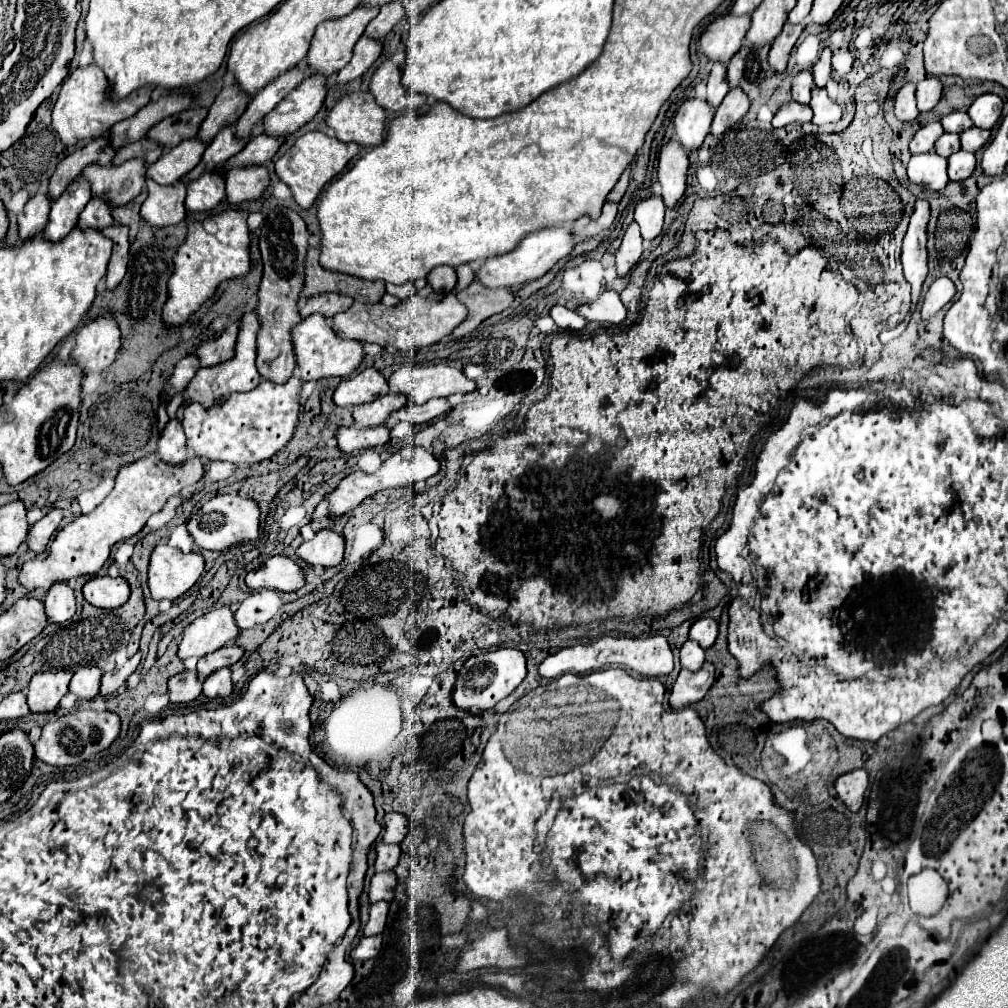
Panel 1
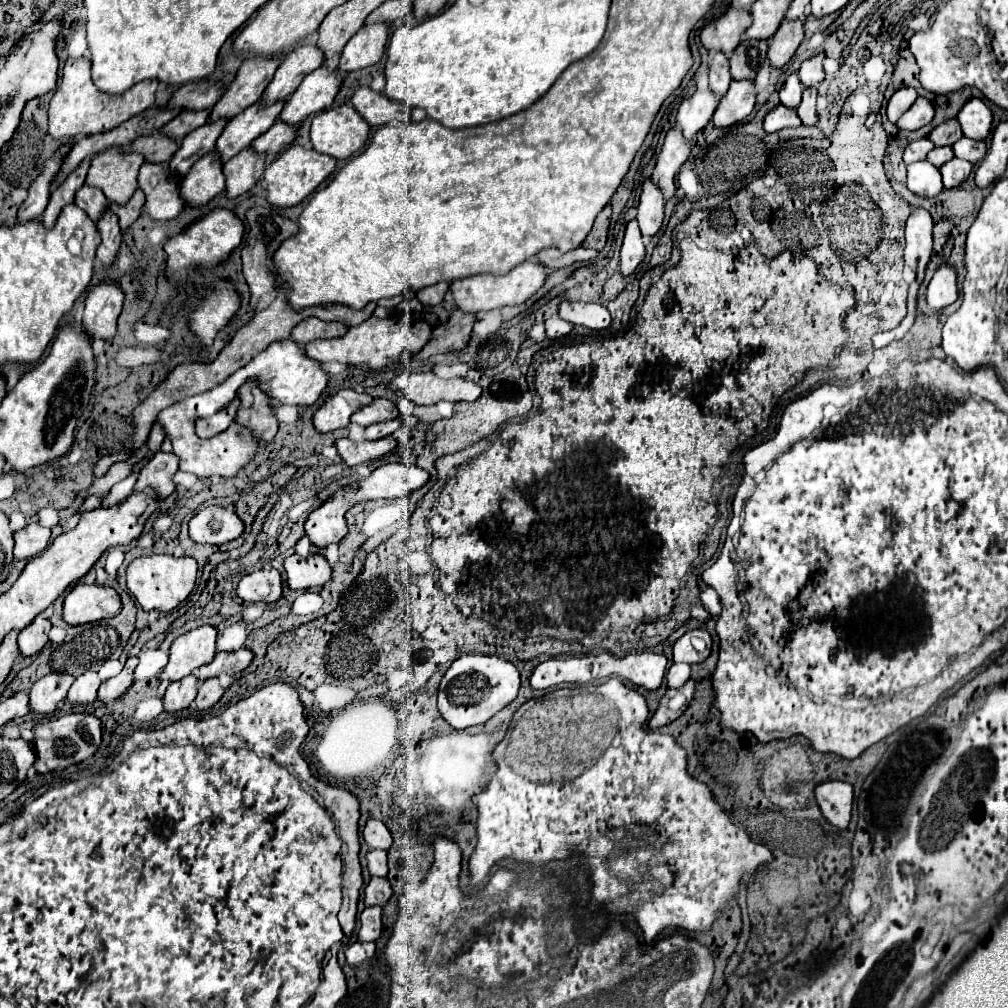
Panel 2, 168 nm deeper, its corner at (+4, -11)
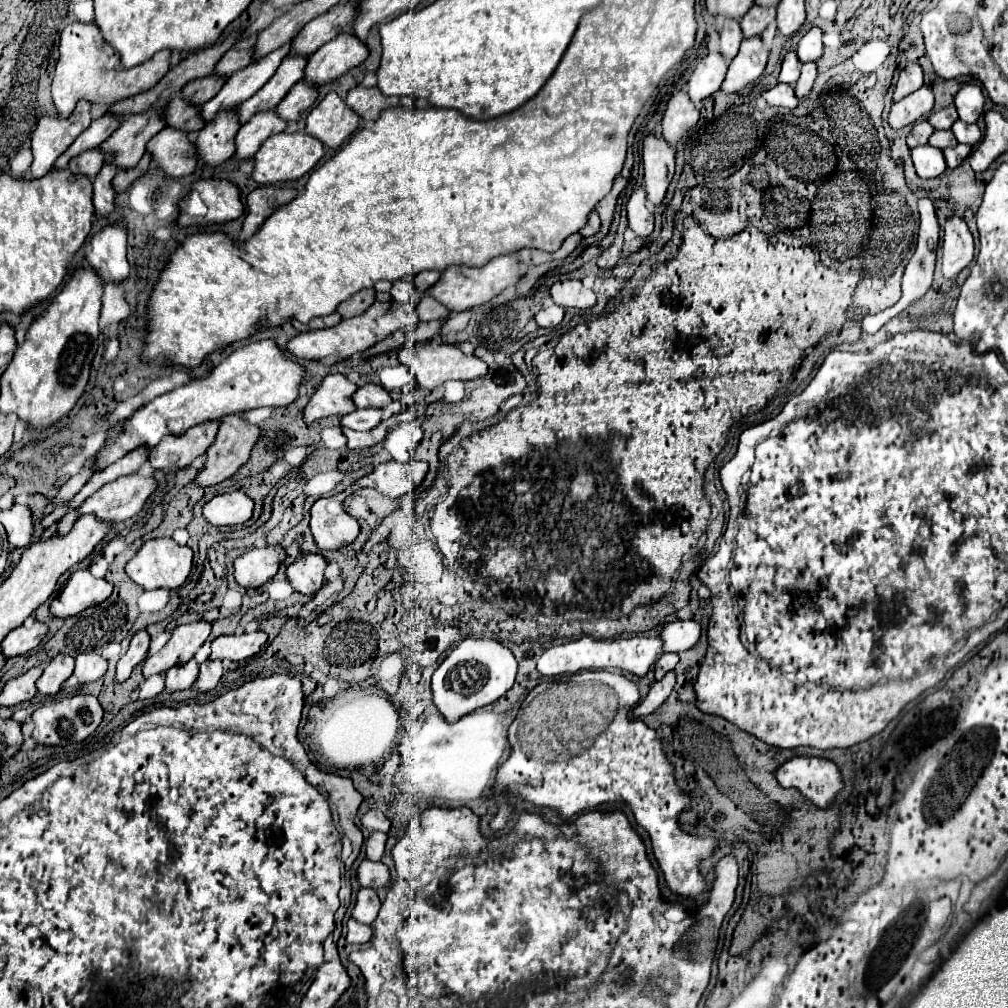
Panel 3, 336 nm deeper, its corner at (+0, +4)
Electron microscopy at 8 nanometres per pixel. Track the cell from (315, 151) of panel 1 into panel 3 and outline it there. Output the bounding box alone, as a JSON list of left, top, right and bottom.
[253,133,325,185]

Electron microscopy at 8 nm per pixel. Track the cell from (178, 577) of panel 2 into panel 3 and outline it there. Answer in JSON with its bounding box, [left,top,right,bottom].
[127,539,193,589]

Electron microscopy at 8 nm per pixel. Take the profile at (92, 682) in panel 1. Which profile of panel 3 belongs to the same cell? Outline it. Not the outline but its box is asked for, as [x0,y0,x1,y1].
[73,653,107,683]

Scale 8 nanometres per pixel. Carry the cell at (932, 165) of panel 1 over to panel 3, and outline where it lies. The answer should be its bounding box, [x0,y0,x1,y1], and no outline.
[911,145,947,179]

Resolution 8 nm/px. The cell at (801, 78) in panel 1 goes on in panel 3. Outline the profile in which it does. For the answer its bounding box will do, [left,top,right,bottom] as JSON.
[779,51,801,85]

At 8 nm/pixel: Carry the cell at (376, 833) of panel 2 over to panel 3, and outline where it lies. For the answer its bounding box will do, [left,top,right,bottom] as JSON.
[361,811,391,831]

